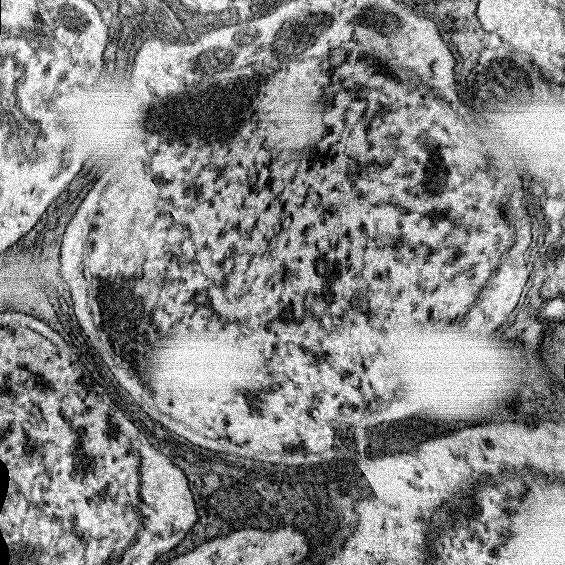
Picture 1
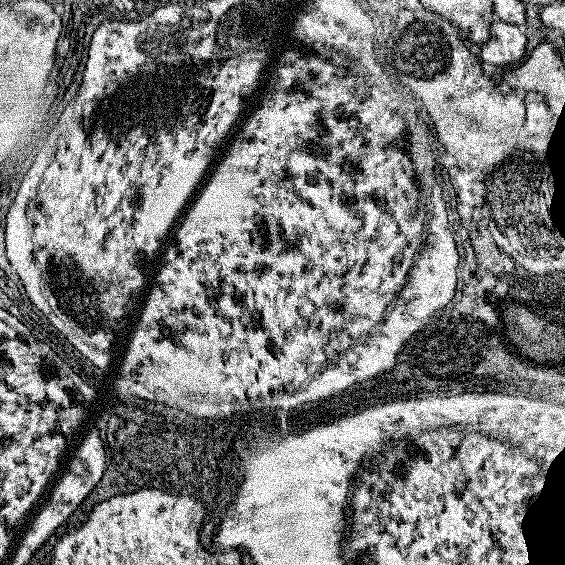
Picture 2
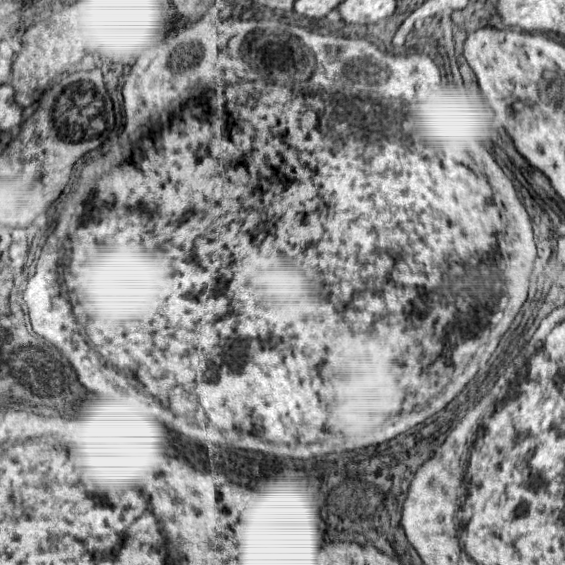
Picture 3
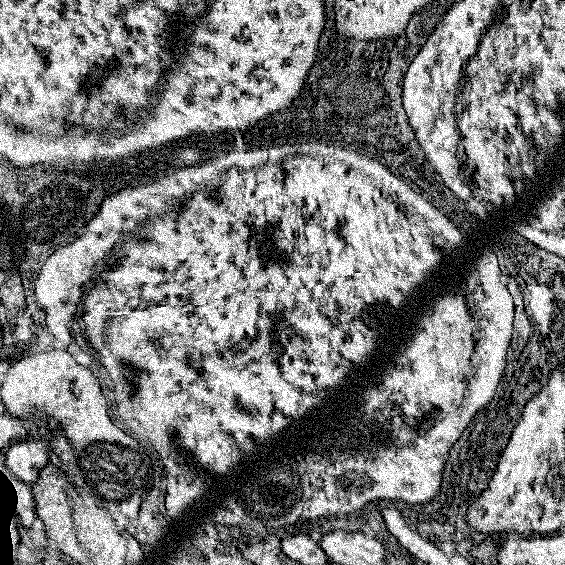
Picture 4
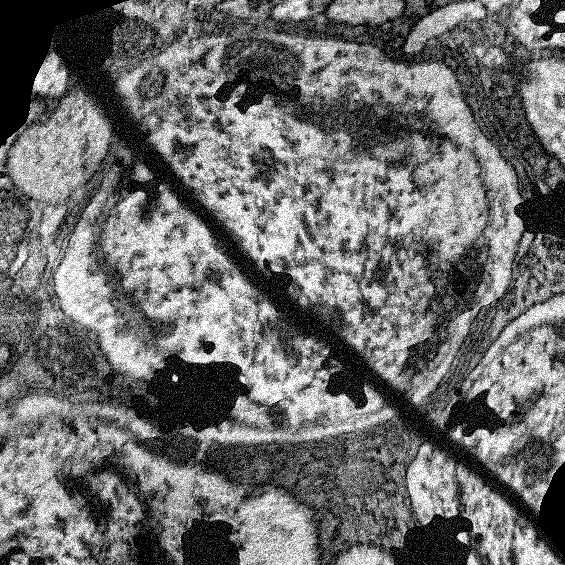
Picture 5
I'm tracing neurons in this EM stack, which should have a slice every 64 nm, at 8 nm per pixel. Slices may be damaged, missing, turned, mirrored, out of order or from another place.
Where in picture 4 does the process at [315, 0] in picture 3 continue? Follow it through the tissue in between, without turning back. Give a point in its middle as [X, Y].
[304, 549]

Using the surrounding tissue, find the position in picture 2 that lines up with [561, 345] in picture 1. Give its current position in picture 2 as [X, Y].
[523, 322]

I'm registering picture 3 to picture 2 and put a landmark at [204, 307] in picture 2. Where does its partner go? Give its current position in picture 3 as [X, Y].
[294, 351]

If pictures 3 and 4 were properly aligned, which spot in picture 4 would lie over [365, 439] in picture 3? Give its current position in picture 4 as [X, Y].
[360, 162]

